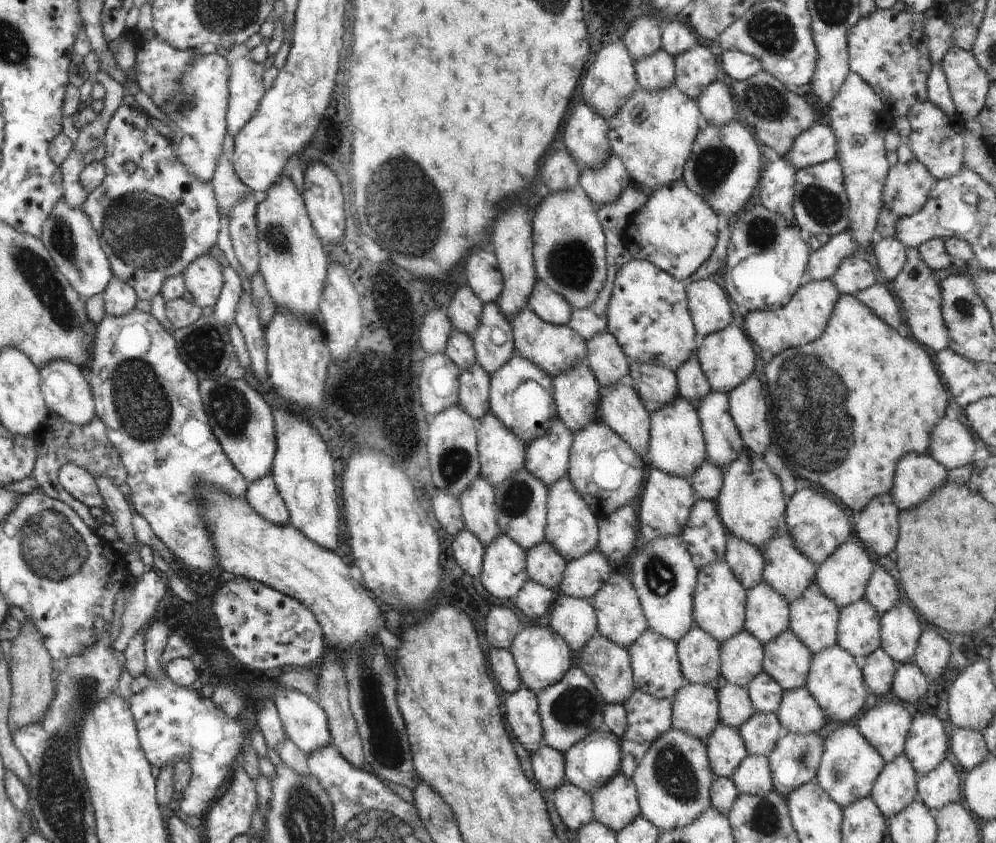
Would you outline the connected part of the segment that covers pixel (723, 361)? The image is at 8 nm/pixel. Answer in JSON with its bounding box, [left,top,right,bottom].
[695,322,755,394]

